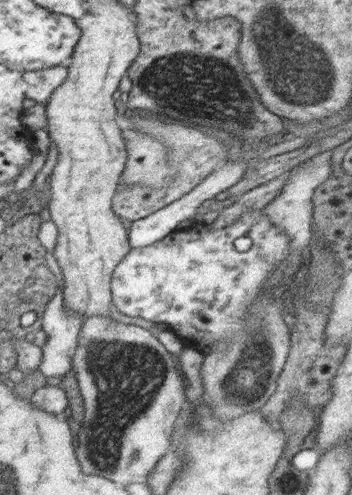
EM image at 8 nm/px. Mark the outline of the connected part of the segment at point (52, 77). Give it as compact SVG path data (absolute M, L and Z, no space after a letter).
M65 64L42 70L27 70L22 74L28 85L25 96L30 100L44 102L66 80L68 71Z

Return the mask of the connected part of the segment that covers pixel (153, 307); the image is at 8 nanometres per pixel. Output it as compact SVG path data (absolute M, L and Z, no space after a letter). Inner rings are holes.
M262 209L243 212L240 219L219 229L196 221L190 228L174 230L150 246L131 248L116 265L111 276L112 302L123 315L169 325L169 330L184 344L189 342L202 353L208 354L220 340L226 338L230 342L238 332L244 330L242 321L246 319L251 302L265 291L270 294L269 300L274 299L274 294L270 292L272 284L269 284L269 278L283 264L283 260L287 260L290 247L287 232L272 224ZM242 236L252 239L252 246L248 251L240 252L234 247L234 240Z

